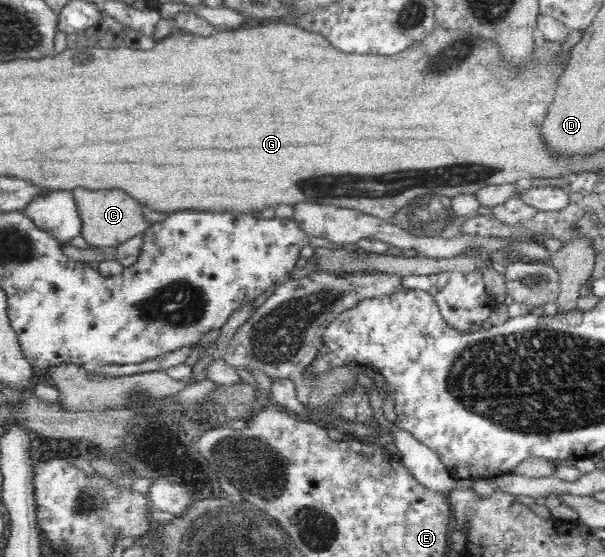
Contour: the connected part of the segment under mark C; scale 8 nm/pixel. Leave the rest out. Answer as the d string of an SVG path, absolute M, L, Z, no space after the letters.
M74 188L72 197L82 219L82 237L90 247L112 248L120 246L122 242L144 235L151 225L142 212L142 204L129 194L118 189L88 190L87 188Z

